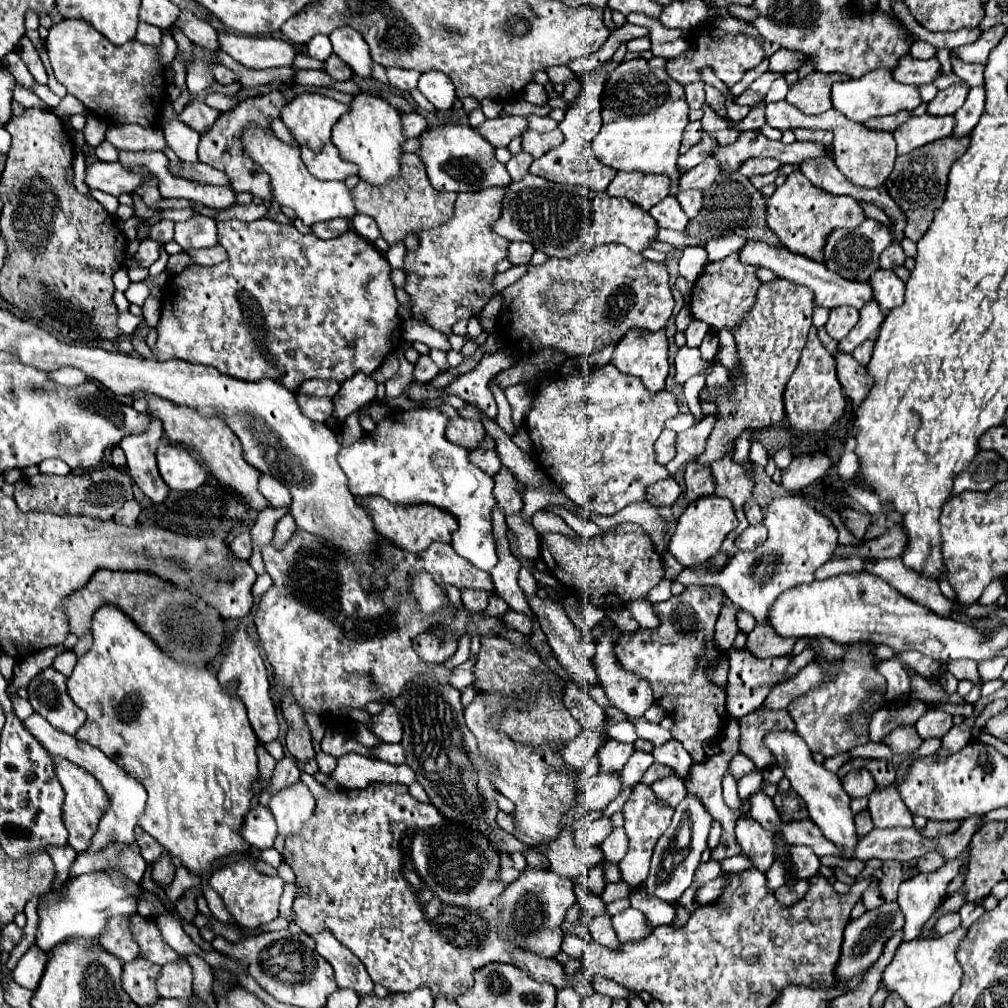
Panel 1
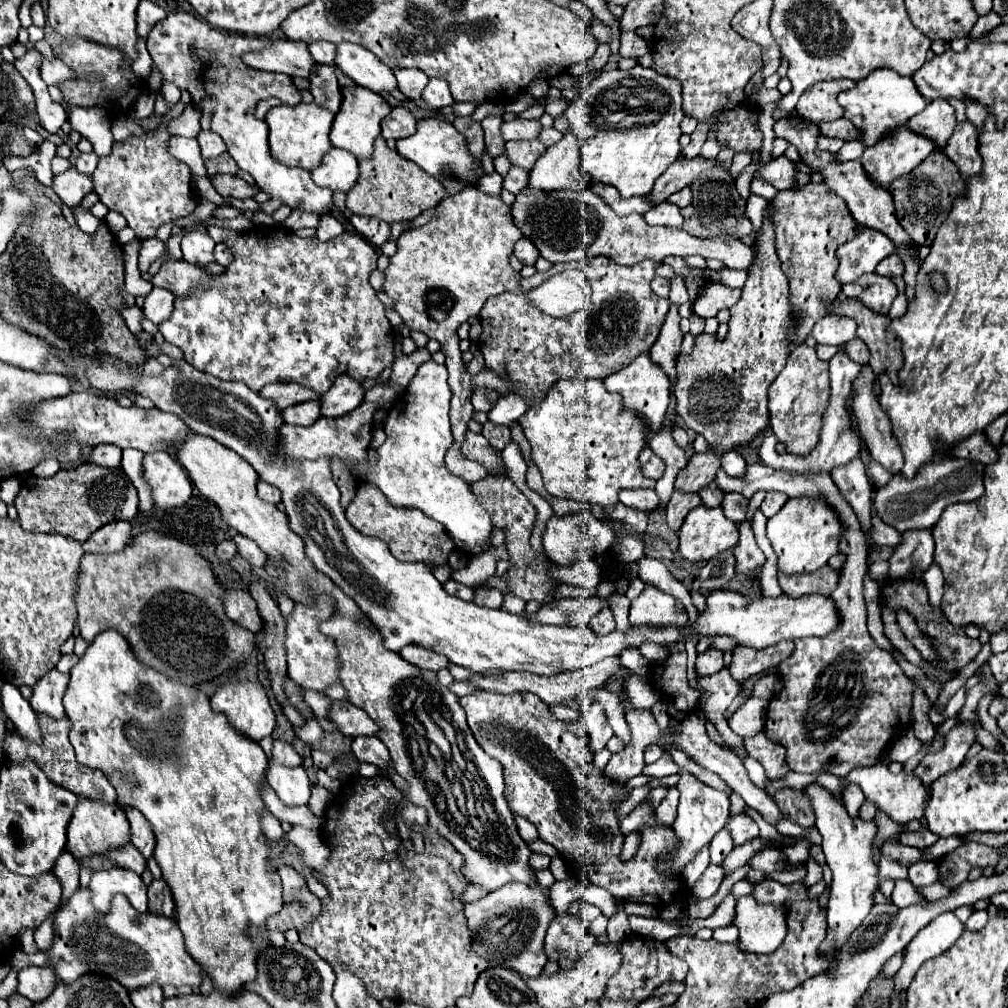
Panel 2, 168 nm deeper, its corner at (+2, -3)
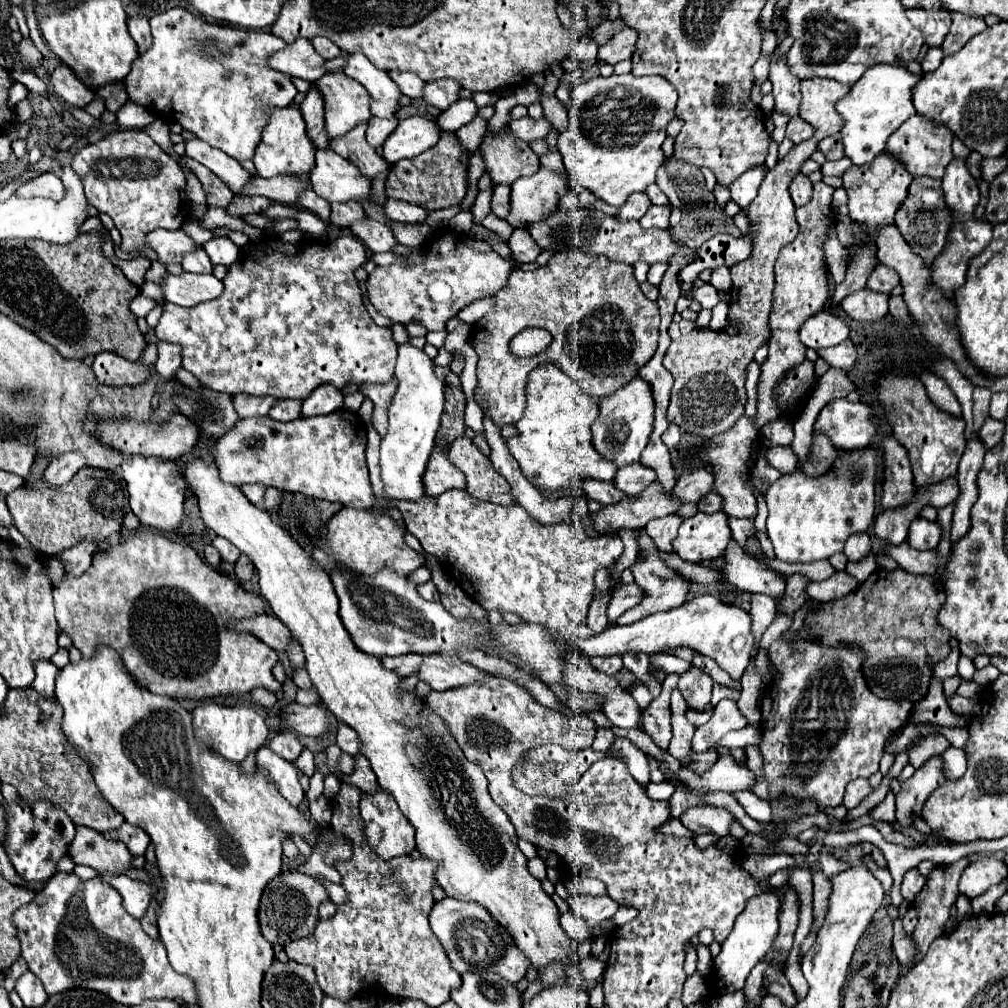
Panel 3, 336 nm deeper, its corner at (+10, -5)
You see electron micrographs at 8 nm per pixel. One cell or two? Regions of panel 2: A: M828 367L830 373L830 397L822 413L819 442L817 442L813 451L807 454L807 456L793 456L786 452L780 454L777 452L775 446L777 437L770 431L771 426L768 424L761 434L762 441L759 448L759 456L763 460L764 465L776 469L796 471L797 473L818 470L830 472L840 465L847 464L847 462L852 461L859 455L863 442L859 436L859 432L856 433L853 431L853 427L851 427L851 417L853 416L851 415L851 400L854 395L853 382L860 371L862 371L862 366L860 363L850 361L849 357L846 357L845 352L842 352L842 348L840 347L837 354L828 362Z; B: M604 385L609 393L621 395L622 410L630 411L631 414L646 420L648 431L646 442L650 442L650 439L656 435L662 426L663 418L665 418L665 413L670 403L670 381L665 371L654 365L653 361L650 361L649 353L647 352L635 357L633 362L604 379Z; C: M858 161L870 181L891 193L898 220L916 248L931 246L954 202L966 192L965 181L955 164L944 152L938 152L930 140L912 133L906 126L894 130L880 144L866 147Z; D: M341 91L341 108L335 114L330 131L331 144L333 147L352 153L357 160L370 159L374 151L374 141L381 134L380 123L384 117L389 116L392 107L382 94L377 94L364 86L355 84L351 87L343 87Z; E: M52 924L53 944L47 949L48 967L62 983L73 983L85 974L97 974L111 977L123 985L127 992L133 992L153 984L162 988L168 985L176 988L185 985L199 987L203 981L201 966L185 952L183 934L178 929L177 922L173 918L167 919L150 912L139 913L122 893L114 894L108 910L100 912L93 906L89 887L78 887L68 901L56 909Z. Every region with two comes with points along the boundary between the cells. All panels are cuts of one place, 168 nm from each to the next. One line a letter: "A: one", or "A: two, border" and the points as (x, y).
A: one
B: one
C: two, border (935, 150), (906, 175), (895, 179), (888, 189)
D: one
E: one

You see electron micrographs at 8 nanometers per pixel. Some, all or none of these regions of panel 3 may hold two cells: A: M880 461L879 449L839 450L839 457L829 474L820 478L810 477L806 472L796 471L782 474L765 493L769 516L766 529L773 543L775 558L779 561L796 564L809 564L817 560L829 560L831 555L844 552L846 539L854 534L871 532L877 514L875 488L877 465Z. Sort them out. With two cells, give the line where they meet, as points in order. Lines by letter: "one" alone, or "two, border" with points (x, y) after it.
A: one

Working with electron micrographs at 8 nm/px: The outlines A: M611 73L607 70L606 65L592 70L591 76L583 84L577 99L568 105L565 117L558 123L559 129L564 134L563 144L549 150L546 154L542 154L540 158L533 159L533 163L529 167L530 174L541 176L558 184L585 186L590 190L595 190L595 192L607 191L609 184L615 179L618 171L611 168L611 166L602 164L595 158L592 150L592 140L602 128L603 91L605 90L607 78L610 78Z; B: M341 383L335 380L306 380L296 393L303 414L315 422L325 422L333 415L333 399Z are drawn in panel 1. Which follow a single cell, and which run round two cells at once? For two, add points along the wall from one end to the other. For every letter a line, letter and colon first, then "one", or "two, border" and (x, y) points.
A: one
B: two, border (298, 393), (327, 395), (331, 399)

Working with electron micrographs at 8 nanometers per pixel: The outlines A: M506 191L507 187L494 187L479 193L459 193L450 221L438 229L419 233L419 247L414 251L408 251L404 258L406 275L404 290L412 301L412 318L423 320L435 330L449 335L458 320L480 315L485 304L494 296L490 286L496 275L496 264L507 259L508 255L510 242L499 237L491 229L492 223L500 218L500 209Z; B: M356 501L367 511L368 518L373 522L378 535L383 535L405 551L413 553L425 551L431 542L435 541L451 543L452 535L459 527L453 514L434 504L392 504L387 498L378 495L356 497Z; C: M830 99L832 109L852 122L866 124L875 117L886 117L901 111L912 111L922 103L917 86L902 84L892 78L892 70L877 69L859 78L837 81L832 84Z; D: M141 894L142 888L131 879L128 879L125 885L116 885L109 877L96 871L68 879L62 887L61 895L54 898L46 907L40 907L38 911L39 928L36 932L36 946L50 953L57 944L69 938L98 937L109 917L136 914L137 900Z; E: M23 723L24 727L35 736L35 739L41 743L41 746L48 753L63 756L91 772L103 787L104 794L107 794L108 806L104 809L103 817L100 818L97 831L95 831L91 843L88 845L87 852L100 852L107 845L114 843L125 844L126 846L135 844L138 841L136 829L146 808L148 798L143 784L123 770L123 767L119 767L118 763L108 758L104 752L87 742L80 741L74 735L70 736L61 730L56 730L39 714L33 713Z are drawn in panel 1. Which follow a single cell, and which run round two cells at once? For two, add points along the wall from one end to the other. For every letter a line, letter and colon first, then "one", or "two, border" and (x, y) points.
A: one
B: one
C: one
D: one
E: one

